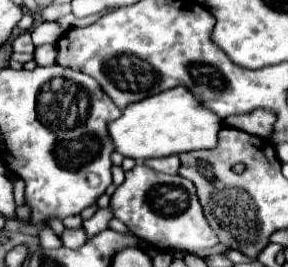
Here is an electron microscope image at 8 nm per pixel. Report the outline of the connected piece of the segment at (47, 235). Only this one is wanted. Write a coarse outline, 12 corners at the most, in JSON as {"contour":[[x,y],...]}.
{"contour":[[50,228],[40,232],[42,248],[60,248],[62,242]]}

